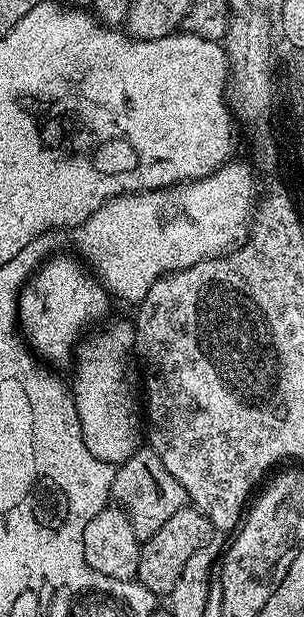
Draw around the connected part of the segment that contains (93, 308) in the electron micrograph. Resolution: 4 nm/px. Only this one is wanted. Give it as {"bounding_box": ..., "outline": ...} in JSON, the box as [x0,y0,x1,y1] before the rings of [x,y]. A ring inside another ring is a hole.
{"bounding_box":[17,253,111,368],"outline":[[[72,253],[55,254],[46,257],[33,277],[22,286],[17,295],[17,307],[20,329],[33,353],[50,367],[58,368],[68,367],[74,361],[79,343],[90,327],[97,324],[92,322],[99,321],[108,312],[111,295],[80,257]]]}

